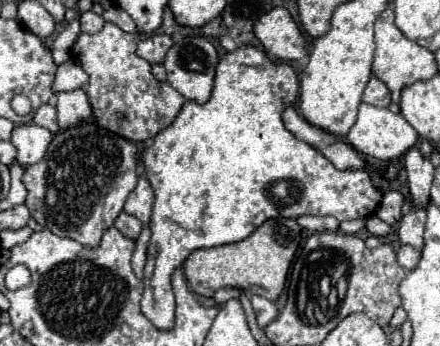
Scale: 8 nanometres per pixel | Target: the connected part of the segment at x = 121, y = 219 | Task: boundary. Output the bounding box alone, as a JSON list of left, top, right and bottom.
[114,211,142,239]

